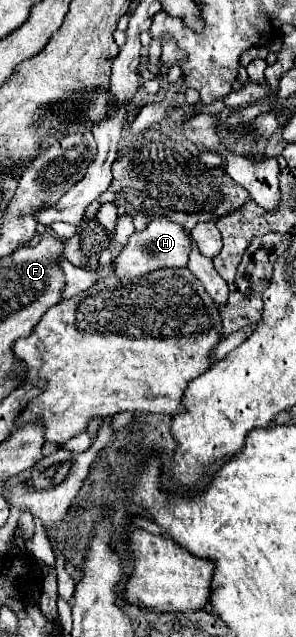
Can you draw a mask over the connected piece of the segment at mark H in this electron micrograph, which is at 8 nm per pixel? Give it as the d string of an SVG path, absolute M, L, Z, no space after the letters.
M167 214L155 216L143 232L135 232L121 254L115 258L115 276L141 278L159 268L185 268L189 256L189 230L185 230L179 222L173 222Z

